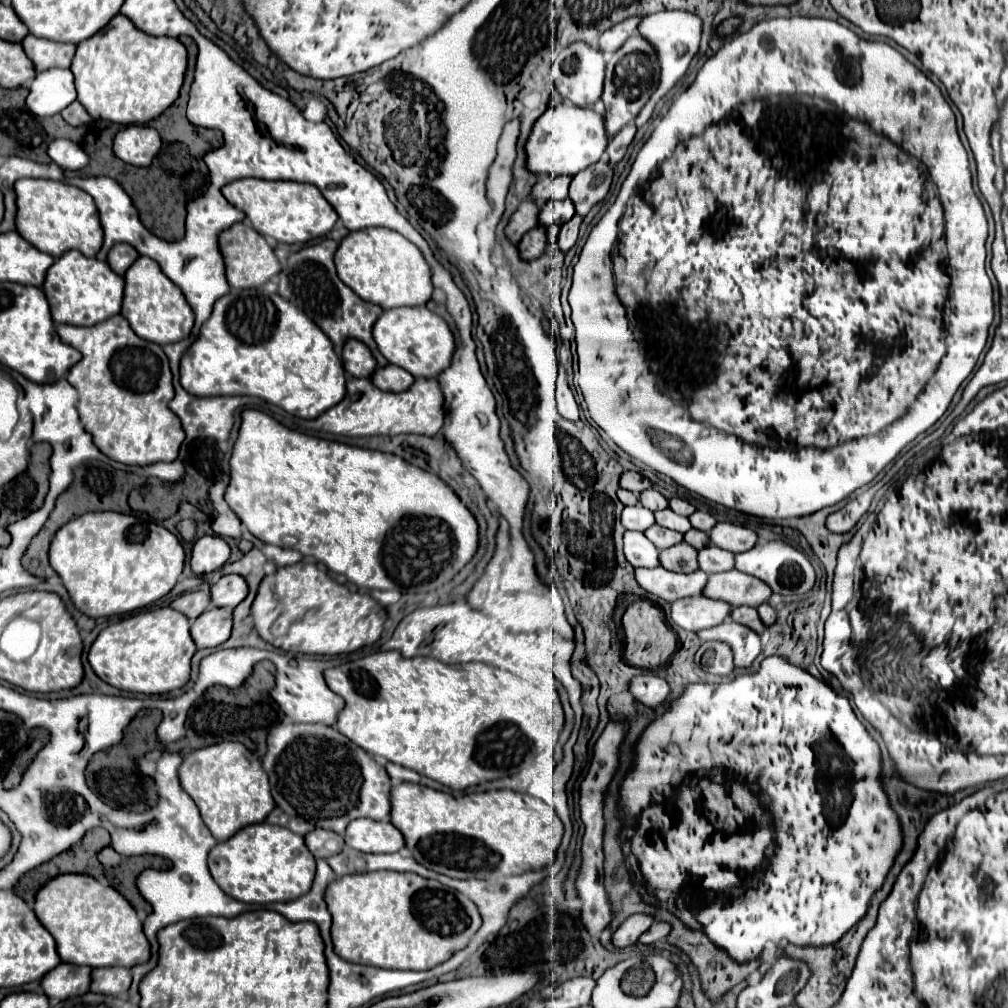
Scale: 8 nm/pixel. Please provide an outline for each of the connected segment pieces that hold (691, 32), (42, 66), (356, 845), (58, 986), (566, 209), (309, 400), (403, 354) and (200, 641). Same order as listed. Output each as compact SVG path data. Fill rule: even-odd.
M670 10L670 12L656 12L650 14L646 18L642 18L640 26L638 26L638 34L648 40L650 46L654 46L658 58L660 58L660 82L658 88L654 90L654 94L650 96L650 100L646 102L646 106L640 110L640 114L636 116L634 124L640 128L642 124L648 122L648 118L652 116L652 110L656 106L656 102L684 76L684 72L690 66L690 60L694 58L694 54L698 52L701 35L702 21L698 16L690 14L690 12L680 12L680 10Z
M28 34L24 38L22 48L24 48L26 56L34 62L36 72L44 72L50 68L70 68L70 62L76 52L74 44L36 38L32 34Z
M368 818L352 820L346 828L344 840L346 846L372 854L398 852L404 848L402 834L390 822L376 822Z
M60 964L56 966L56 970L50 970L40 980L40 986L48 998L56 998L56 1000L84 994L86 988L90 986L90 968Z
M566 198L566 200L562 200L562 202L552 202L552 204L546 204L546 206L552 206L552 210L554 210L554 214L558 216L558 224L562 224L562 216L560 216L560 212L562 214L566 214L566 222L574 216L574 206L572 206L572 202ZM560 210L560 212L558 212Z
M264 288L236 290L218 298L212 316L202 324L198 338L180 360L180 384L192 396L258 396L298 418L316 418L344 398L344 368L328 336L288 300Z
M426 306L384 310L372 328L372 336L378 350L390 364L408 370L414 378L436 378L436 374L450 364L454 352L454 336L450 326Z
M210 608L192 624L190 634L198 648L214 648L230 638L230 630L232 630L232 610Z

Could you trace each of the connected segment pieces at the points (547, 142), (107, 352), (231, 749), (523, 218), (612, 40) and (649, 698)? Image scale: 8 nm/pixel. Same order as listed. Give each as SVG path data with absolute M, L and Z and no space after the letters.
M558 104L548 108L532 126L532 132L524 144L526 168L536 176L576 176L588 166L596 164L608 146L602 116L588 108L572 104Z
M120 314L90 328L60 324L56 326L56 332L62 342L68 342L82 354L82 360L76 366L72 366L66 380L78 392L78 404L76 404L78 416L84 430L92 434L92 442L96 444L96 448L108 458L128 466L172 462L178 456L178 448L184 440L184 430L180 426L178 416L172 414L168 408L168 402L174 396L174 388L172 388L172 372L168 366L168 358L162 352L162 346L138 338L132 332L128 320Z
M220 742L186 754L178 768L178 778L216 840L226 840L240 828L262 822L274 808L268 776L260 760L240 742Z
M524 200L518 210L512 214L508 226L506 226L506 238L512 244L518 244L522 240L522 236L532 230L536 226L536 216L540 212L540 206L536 206L532 200Z
M628 18L624 22L620 22L618 26L610 28L608 32L604 32L598 40L598 50L600 52L616 52L632 34L636 34L636 26L638 26L640 18Z
M652 674L632 676L632 680L628 684L628 690L638 702L642 702L644 706L650 706L650 708L660 706L670 694L668 684L662 678L652 676Z

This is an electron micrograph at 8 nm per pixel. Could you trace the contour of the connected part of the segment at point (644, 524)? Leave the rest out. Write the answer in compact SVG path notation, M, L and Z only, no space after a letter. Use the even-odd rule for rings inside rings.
M642 504L636 506L626 506L622 510L622 526L626 530L640 530L644 532L646 528L650 528L654 524L654 514L650 510L646 510Z

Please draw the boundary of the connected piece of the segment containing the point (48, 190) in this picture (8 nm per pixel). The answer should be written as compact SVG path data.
M24 178L14 184L16 192L16 232L54 258L66 250L80 250L82 254L96 256L102 246L102 226L94 200L80 188L56 180Z

